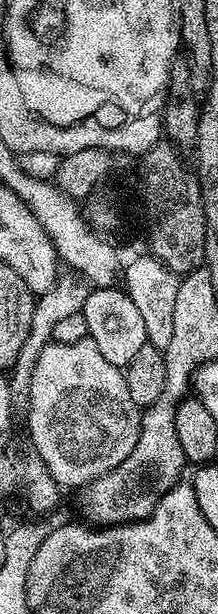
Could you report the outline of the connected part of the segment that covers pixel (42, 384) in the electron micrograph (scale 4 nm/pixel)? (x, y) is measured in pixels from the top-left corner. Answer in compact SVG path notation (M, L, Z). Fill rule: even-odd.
M80 340L73 344L51 342L42 350L34 367L26 419L32 444L36 447L33 448L35 455L40 457L61 489L79 490L126 462L138 442L140 418L136 404L130 402L130 390L126 390L123 371L106 362L106 358L98 354L98 346L94 346L92 340Z

